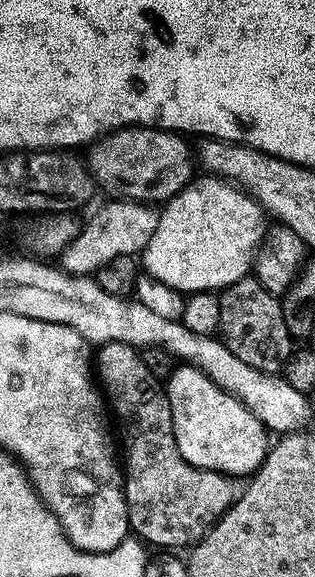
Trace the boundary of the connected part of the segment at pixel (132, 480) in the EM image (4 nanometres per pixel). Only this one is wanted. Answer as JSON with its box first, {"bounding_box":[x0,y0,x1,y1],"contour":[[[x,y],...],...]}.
{"bounding_box":[96,344,237,551],"contour":[[[128,344],[101,346],[96,355],[96,373],[103,387],[107,404],[111,412],[112,409],[116,412],[116,421],[120,424],[121,435],[124,436],[122,473],[131,532],[149,546],[157,545],[160,551],[180,551],[176,549],[186,548],[187,550],[189,547],[195,547],[236,504],[237,482],[222,473],[208,473],[204,469],[186,463],[182,451],[178,451],[174,415],[170,411],[167,388],[151,374],[139,350]]]}

